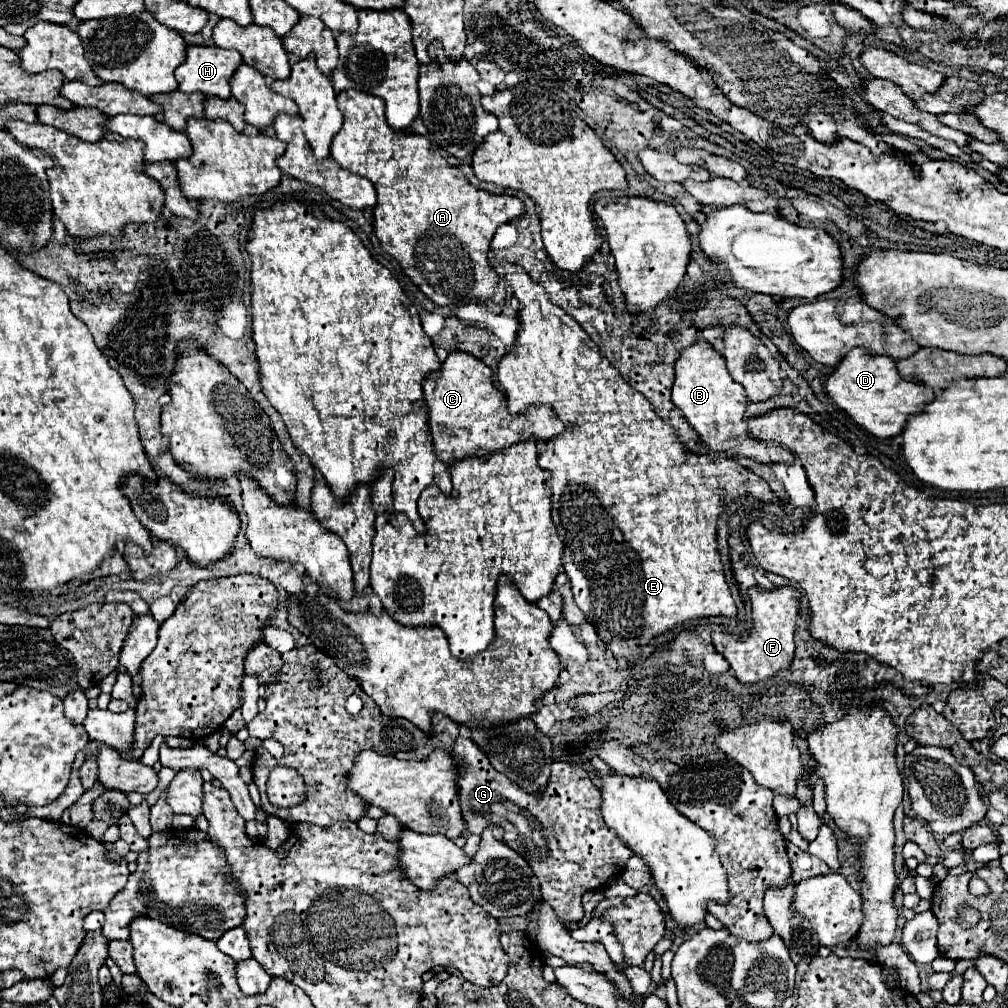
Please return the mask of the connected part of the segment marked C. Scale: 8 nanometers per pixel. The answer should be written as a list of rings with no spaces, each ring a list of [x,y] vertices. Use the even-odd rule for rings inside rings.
[[[451,352],[441,364],[441,370],[425,378],[423,394],[429,408],[433,448],[443,464],[451,466],[471,456],[489,456],[529,438],[549,442],[565,430],[549,406],[529,408],[523,416],[509,414],[505,394],[495,388],[491,376],[491,368],[475,356],[467,352]]]

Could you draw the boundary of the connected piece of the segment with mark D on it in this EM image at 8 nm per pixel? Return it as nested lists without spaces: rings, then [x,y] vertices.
[[[851,348],[827,378],[827,394],[845,410],[859,426],[877,438],[897,436],[905,420],[919,412],[933,398],[933,390],[925,384],[899,376],[895,360],[889,356],[873,356],[865,348]]]

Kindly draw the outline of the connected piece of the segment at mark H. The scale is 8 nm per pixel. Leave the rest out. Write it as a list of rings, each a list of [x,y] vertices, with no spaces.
[[[187,46],[187,60],[177,66],[175,78],[179,82],[179,90],[185,94],[201,92],[205,96],[231,98],[231,78],[237,68],[243,64],[243,58],[237,50],[223,50],[219,46]]]

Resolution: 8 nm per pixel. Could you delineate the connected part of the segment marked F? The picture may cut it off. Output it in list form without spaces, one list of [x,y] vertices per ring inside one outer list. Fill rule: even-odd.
[[[791,586],[775,588],[775,590],[761,590],[751,588],[749,596],[753,602],[753,630],[751,634],[731,636],[731,634],[713,634],[715,650],[729,662],[735,672],[735,678],[741,684],[757,684],[761,680],[773,678],[779,670],[787,670],[793,664],[795,654],[795,628],[799,618],[801,606],[801,592]]]

